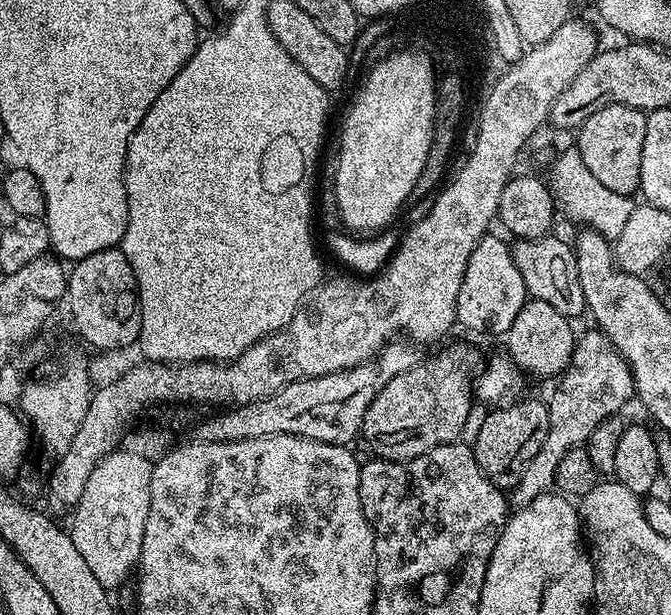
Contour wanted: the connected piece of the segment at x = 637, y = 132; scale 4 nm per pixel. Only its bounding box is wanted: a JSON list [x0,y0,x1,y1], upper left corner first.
[574,106,647,196]

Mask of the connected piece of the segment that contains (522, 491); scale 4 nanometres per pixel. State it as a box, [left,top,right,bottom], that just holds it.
[510,330,636,508]

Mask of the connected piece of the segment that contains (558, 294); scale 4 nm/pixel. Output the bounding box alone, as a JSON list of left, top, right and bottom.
[511,234,585,318]

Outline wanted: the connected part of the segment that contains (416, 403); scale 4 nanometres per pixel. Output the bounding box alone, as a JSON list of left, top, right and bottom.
[362,344,479,460]

